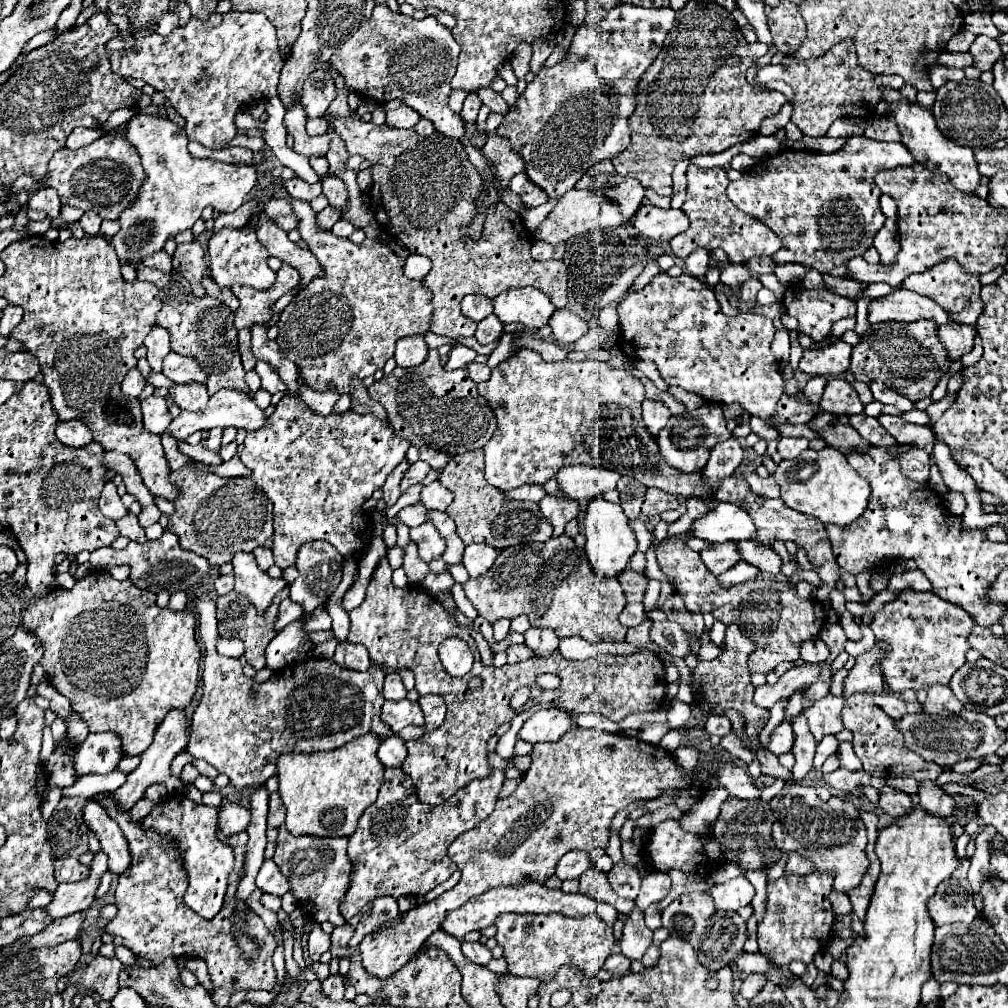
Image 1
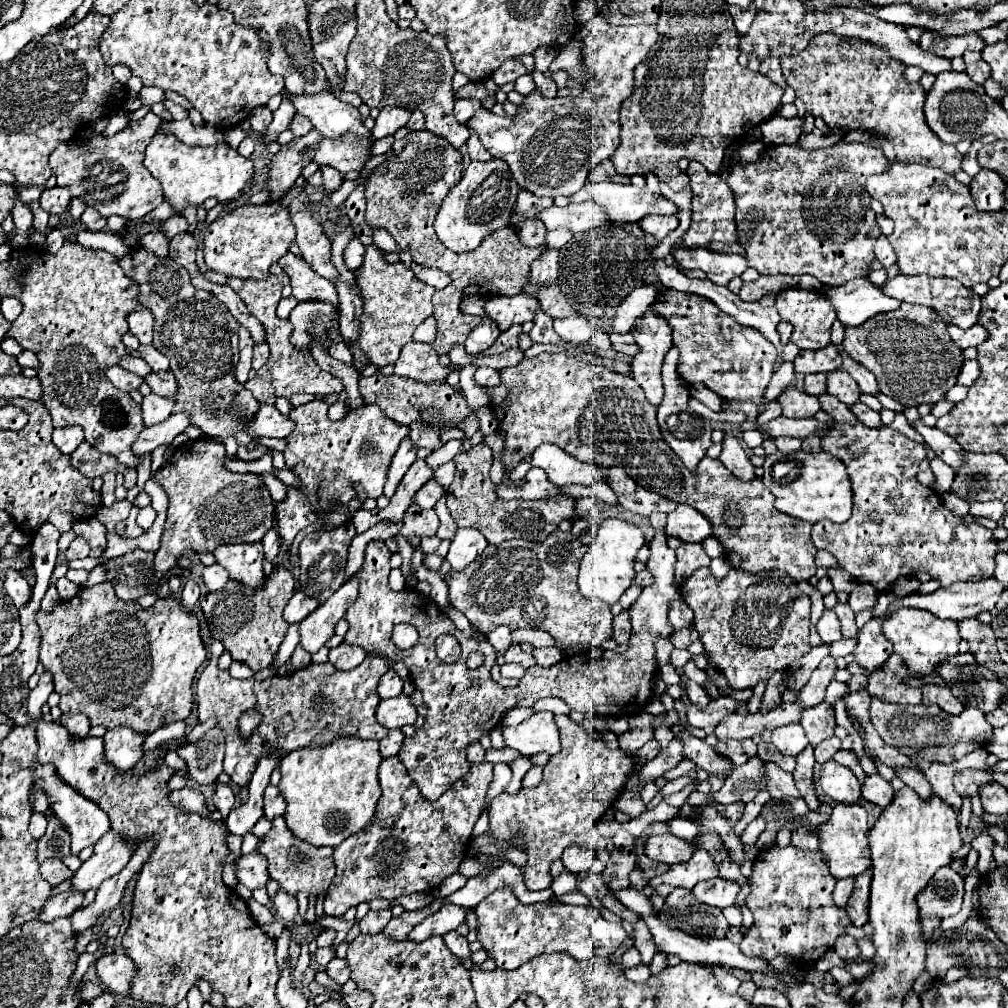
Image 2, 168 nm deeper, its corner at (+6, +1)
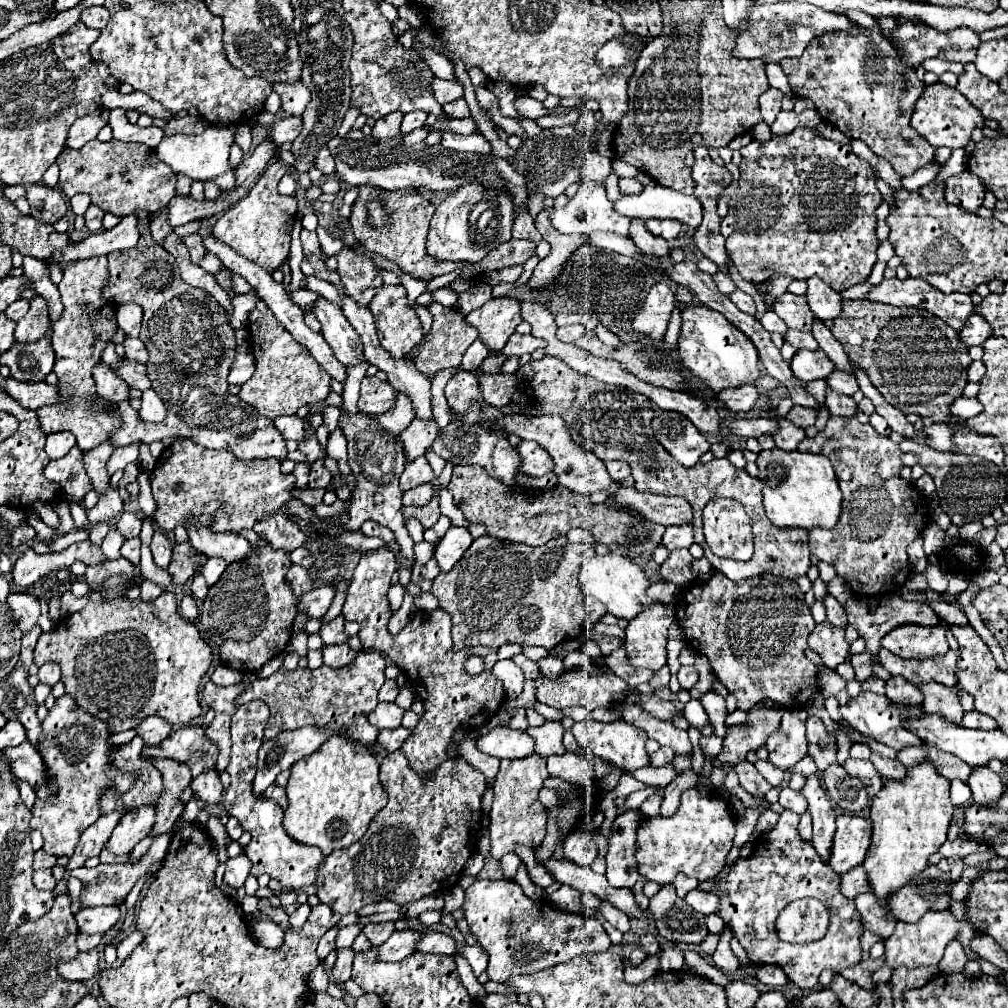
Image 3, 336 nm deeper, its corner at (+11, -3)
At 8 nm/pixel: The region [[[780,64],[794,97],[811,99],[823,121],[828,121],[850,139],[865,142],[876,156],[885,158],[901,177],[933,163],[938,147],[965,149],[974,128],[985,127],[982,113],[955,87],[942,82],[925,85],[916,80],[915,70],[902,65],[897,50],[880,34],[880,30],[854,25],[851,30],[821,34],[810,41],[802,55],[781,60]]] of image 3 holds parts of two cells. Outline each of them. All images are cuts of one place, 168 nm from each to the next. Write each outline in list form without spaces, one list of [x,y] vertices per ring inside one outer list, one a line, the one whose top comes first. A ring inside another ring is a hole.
[[[854,25],[851,30],[821,34],[810,41],[802,55],[781,60],[780,64],[794,97],[811,99],[823,121],[828,121],[850,139],[865,142],[876,156],[885,158],[901,177],[933,163],[935,149],[910,125],[914,104],[922,95],[925,83],[916,80],[915,70],[902,65],[897,50],[880,34],[880,30]]]
[[[942,82],[925,85],[924,91],[914,104],[910,118],[912,129],[921,134],[934,149],[944,146],[951,149],[965,149],[970,142],[974,128],[985,127],[985,118],[971,102],[956,88],[946,86]]]

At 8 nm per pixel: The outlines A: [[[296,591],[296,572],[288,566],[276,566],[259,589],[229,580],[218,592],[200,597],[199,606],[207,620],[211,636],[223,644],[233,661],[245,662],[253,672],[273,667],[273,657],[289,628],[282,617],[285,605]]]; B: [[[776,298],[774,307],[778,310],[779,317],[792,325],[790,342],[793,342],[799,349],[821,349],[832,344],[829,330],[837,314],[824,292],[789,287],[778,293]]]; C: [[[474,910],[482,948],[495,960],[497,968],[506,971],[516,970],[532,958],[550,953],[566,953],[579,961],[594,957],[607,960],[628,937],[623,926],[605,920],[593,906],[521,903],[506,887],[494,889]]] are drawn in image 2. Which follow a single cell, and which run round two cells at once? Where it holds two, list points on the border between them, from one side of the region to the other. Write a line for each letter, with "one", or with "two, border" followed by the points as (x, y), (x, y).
A: one
B: one
C: one

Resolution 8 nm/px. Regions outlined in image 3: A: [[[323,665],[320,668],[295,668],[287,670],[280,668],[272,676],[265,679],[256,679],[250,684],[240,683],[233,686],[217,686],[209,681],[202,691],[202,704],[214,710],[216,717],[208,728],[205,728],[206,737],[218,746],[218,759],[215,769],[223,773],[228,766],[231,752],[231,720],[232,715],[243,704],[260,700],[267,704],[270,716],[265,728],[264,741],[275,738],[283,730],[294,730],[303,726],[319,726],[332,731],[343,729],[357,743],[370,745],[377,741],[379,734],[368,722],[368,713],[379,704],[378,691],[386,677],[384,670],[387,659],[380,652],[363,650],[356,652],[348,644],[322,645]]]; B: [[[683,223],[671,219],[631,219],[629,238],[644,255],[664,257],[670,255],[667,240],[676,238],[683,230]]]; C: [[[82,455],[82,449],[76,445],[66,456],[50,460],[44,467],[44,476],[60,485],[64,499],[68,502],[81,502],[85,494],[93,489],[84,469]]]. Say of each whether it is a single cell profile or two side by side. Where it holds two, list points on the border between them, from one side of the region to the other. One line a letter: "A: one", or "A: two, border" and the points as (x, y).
A: two, border (359, 652), (345, 665), (339, 667), (323, 665)
B: two, border (645, 221), (645, 227), (651, 233), (666, 240)
C: one

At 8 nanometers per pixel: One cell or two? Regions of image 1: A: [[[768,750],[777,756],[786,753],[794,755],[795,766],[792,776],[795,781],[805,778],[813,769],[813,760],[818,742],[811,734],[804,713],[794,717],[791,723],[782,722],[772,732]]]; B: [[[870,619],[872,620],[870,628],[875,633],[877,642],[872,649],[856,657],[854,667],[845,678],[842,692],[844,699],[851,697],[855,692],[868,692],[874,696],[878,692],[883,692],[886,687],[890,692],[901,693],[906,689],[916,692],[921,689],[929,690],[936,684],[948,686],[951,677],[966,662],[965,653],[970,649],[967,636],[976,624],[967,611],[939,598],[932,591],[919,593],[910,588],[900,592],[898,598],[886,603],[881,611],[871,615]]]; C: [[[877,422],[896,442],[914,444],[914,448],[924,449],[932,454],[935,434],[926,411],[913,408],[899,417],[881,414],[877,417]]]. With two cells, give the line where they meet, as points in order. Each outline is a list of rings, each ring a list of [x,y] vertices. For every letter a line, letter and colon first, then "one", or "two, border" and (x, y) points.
A: two, border (790, 723), (794, 733), (791, 751)
B: two, border (877, 642), (883, 642), (889, 648), (879, 662), (885, 687)
C: two, border (899, 416), (909, 422), (926, 424), (930, 427)

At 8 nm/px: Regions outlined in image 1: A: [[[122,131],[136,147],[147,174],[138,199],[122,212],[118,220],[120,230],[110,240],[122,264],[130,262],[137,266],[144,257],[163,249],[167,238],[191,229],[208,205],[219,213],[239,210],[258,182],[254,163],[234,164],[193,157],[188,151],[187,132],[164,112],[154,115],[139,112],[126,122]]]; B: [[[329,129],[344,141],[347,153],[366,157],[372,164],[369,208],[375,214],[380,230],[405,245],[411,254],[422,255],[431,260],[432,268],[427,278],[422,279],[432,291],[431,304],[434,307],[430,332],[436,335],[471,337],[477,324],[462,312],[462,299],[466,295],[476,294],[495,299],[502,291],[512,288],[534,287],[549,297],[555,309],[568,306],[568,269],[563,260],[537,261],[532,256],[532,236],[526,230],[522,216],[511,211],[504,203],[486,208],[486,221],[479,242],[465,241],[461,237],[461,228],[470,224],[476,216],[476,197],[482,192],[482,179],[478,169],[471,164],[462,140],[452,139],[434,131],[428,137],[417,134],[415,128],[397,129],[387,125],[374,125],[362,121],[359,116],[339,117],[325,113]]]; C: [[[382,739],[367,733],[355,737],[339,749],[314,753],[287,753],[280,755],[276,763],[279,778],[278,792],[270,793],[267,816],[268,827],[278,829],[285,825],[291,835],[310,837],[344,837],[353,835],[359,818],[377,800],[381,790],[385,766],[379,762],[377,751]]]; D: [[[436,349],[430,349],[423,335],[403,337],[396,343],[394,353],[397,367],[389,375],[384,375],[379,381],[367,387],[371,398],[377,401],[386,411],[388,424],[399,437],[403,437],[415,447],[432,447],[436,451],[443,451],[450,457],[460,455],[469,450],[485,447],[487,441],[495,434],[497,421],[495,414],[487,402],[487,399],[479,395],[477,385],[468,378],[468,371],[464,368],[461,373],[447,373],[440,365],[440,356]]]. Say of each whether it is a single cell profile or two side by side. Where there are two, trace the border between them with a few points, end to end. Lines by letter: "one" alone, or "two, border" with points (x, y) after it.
A: one
B: one
C: two, border (278, 792), (285, 809), (284, 823)
D: two, border (430, 349), (421, 364), (406, 367), (397, 365)

